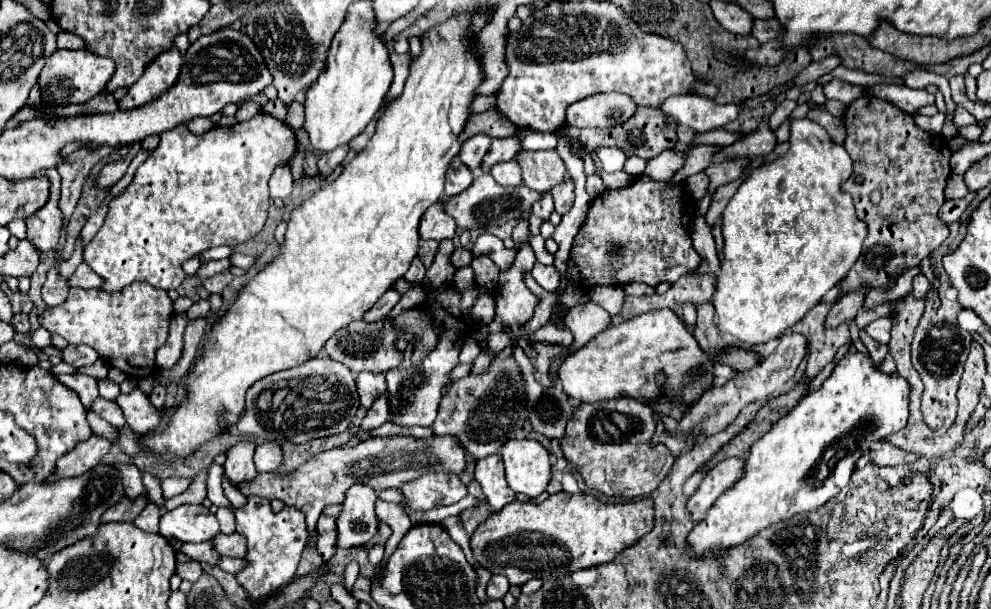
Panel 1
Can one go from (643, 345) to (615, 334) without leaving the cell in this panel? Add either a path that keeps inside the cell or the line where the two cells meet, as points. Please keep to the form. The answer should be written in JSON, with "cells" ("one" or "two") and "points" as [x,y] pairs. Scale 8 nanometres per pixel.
{"cells":"one","points":[[637,333]]}

